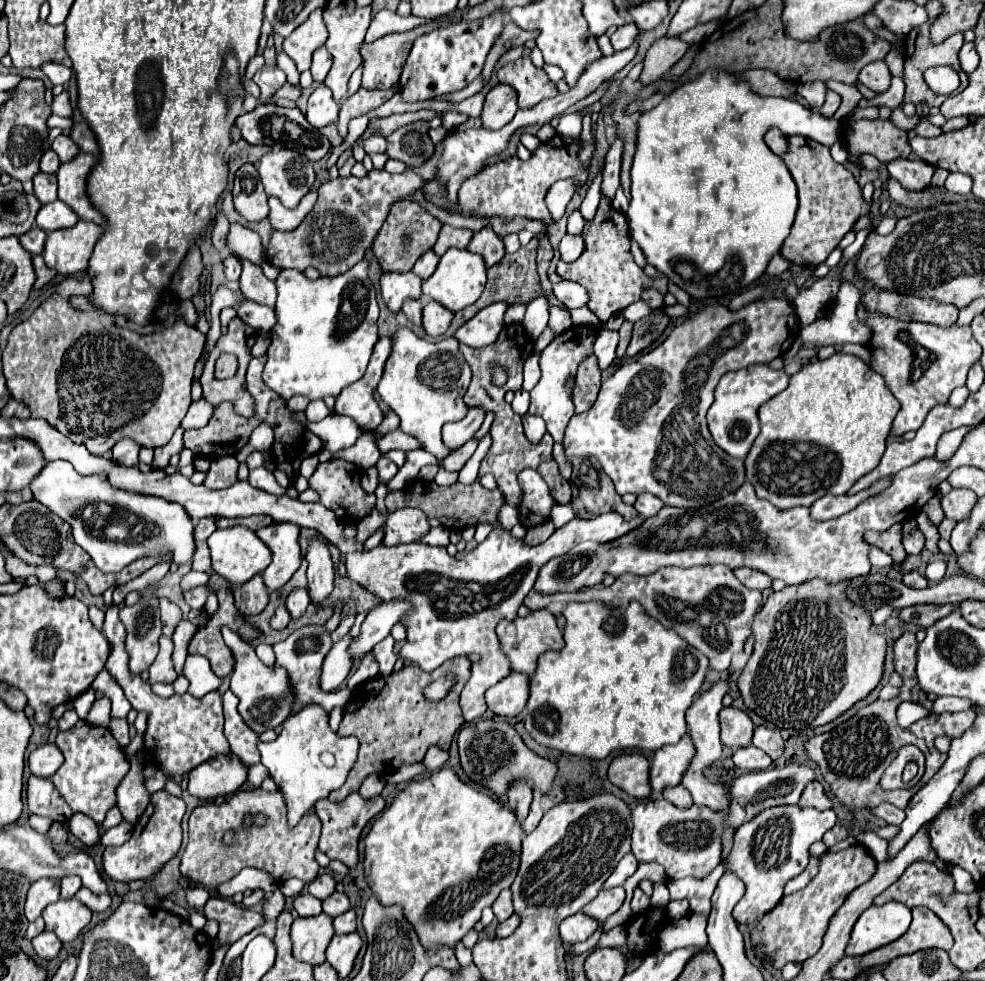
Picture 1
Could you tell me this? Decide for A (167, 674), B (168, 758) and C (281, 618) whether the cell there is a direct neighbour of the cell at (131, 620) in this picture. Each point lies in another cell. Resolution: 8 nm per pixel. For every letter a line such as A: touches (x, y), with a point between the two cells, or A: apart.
A: touches (157, 652)
B: touches (124, 645)
C: apart

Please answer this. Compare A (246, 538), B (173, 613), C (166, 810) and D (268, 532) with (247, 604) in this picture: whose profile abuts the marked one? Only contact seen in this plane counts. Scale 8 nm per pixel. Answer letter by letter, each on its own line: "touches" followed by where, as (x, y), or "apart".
A: touches (247, 582)
B: apart
C: apart
D: touches (264, 583)

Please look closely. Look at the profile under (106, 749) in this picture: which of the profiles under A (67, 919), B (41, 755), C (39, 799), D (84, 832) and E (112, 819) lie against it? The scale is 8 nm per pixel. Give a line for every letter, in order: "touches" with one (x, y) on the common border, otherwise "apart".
A: apart
B: touches (62, 761)
C: touches (61, 795)
D: touches (88, 816)
E: touches (106, 813)

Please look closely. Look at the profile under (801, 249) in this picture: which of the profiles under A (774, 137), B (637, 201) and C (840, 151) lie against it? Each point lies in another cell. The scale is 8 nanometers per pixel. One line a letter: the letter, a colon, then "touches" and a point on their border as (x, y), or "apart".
A: touches (786, 146)
B: touches (797, 197)
C: touches (833, 158)

